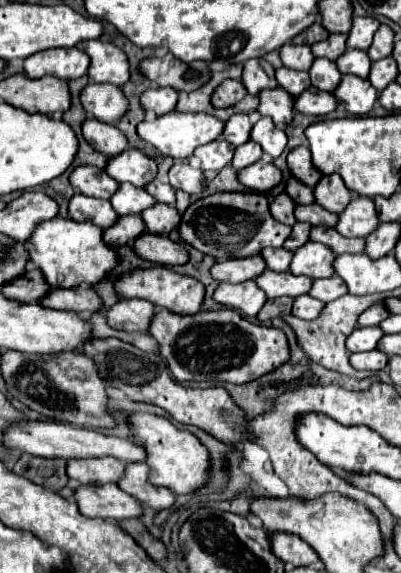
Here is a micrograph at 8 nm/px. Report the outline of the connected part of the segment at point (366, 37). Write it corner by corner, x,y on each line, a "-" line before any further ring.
353,17
353,27
347,35
347,47
365,51
371,45
371,39
377,27
379,27
379,21
375,17

